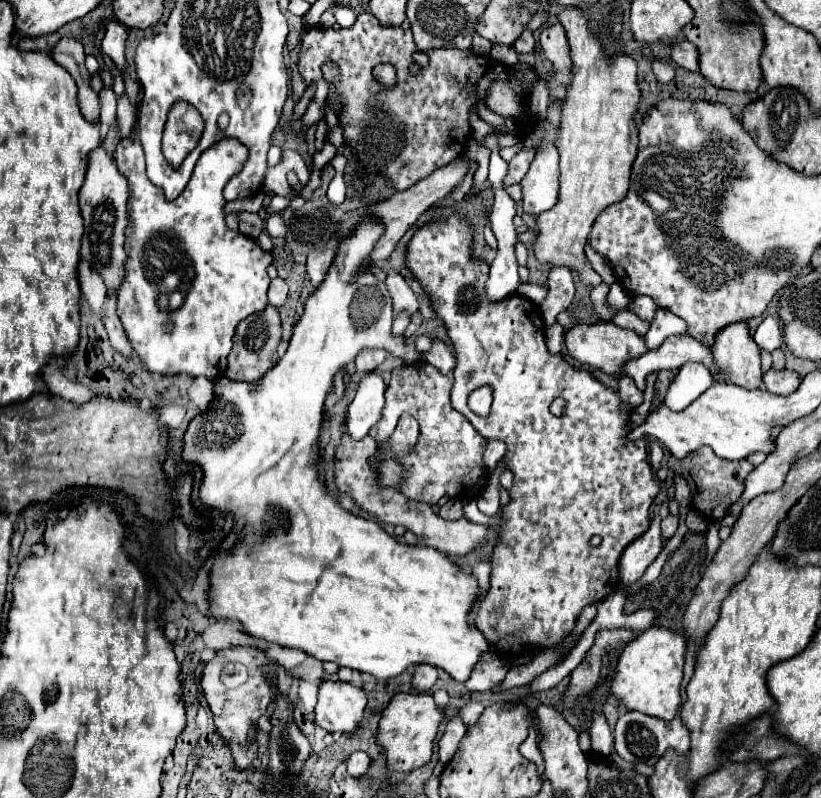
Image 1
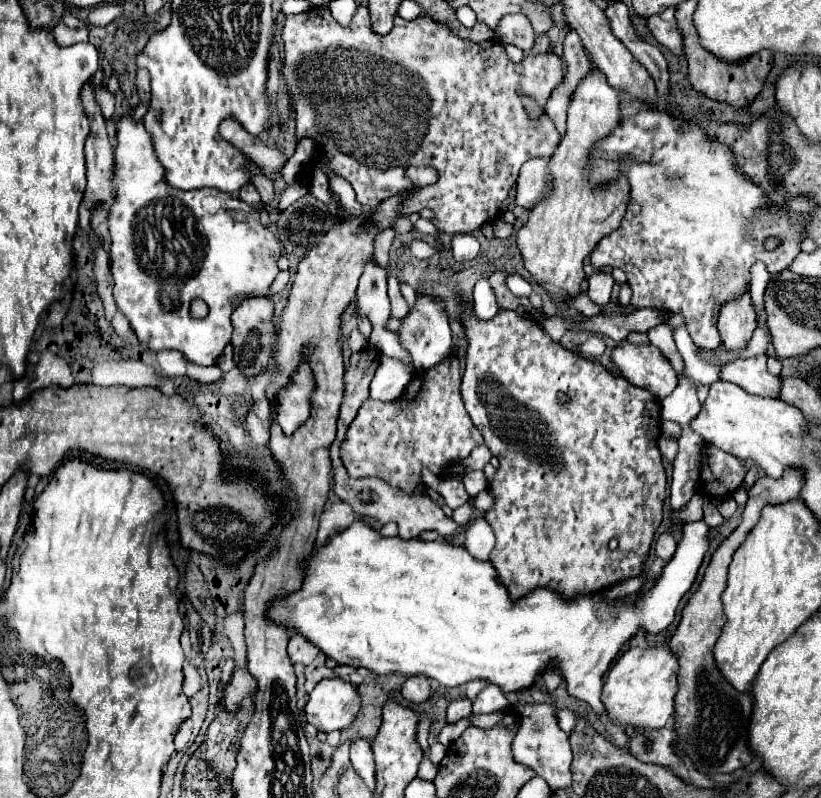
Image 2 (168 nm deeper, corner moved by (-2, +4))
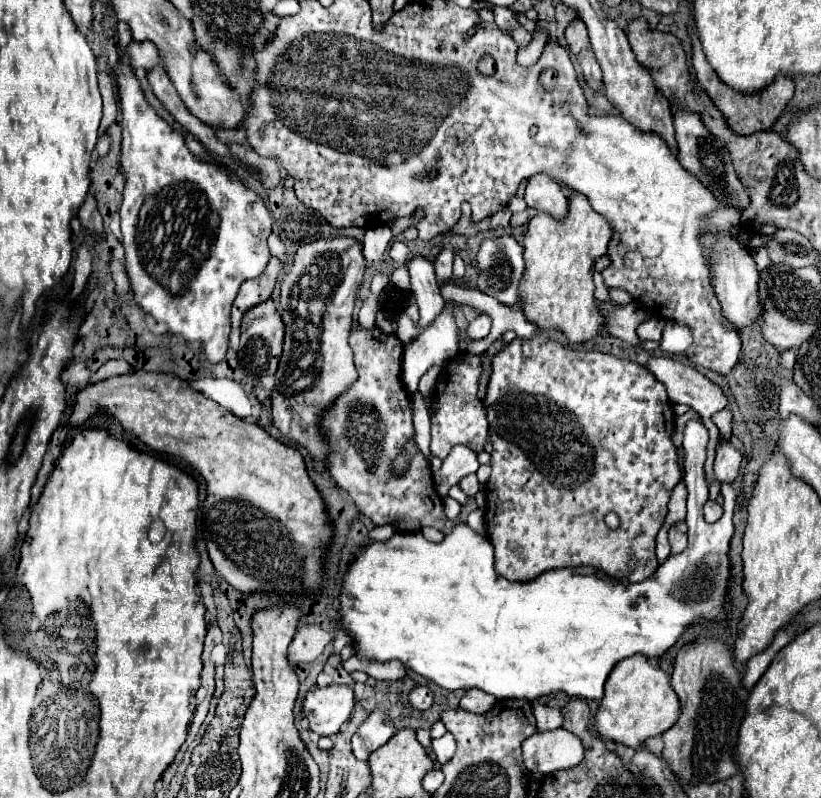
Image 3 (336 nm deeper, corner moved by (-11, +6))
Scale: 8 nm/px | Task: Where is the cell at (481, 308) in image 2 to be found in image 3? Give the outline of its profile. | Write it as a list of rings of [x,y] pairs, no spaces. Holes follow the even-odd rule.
[[[481,314],[467,326],[463,338],[465,340],[481,340],[481,338],[485,338],[489,334],[489,330],[491,330],[491,320],[489,320],[489,316]]]

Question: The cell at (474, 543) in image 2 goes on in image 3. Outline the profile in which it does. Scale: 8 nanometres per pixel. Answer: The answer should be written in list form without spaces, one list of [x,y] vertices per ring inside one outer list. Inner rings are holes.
[[[475,510],[475,512],[471,512],[469,514],[469,518],[467,518],[467,524],[475,530],[475,532],[479,532],[479,534],[485,534],[485,522],[483,522],[483,510]]]

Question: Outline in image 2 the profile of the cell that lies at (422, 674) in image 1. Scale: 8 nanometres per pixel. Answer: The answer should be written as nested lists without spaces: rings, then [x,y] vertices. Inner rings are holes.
[[[410,676],[402,686],[402,696],[410,702],[424,702],[430,696],[430,680],[424,676]]]

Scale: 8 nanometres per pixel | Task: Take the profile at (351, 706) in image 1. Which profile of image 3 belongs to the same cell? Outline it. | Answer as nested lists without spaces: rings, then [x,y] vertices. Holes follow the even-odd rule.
[[[331,684],[325,688],[311,688],[303,702],[303,714],[309,720],[309,730],[319,736],[337,734],[349,720],[353,702],[355,694],[349,686]]]

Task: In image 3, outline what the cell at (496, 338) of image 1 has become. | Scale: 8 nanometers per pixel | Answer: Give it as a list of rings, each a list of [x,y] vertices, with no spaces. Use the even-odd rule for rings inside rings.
[[[543,336],[537,338],[515,338],[511,344],[505,344],[503,352],[499,352],[493,358],[493,374],[487,386],[487,420],[489,420],[489,440],[493,444],[491,452],[491,478],[485,486],[487,494],[487,506],[485,506],[485,524],[487,524],[487,536],[489,542],[495,548],[495,572],[501,574],[507,580],[533,580],[535,576],[543,574],[551,568],[563,568],[563,566],[595,566],[603,570],[607,576],[613,576],[617,580],[633,574],[633,582],[643,582],[649,578],[659,562],[655,556],[655,536],[659,528],[665,522],[667,516],[667,502],[671,496],[671,490],[681,480],[681,468],[677,462],[677,448],[673,446],[671,434],[675,432],[675,412],[671,408],[669,396],[665,392],[665,386],[653,378],[653,374],[631,360],[621,360],[611,354],[601,352],[585,352],[585,350],[567,350],[561,344],[547,340]],[[605,512],[615,512],[619,516],[619,528],[611,530],[603,516]]]

